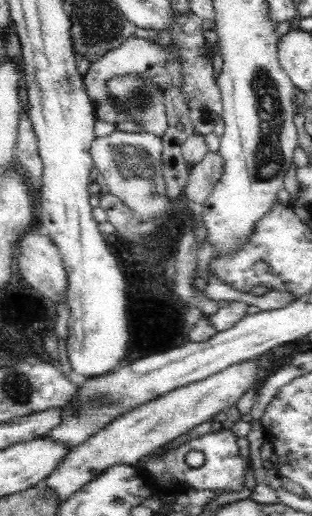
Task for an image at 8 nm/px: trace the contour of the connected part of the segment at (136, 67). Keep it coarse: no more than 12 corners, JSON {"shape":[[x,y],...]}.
{"shape":[[133,34],[91,63],[83,77],[93,104],[107,81],[136,77],[183,89],[181,61],[169,43]]}

